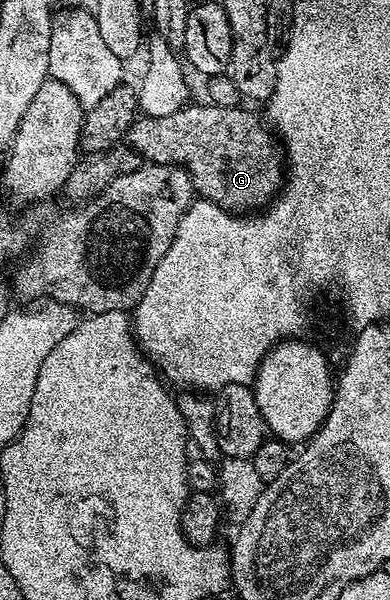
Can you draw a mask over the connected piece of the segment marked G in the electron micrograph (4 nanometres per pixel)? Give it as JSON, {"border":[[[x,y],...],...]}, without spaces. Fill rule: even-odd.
{"border":[[[186,104],[171,112],[171,116],[162,118],[138,117],[127,133],[130,148],[142,154],[146,163],[182,167],[191,176],[194,191],[206,202],[224,206],[230,212],[253,212],[264,207],[283,185],[283,150],[274,131],[241,106],[219,108],[212,104],[193,105]]]}

